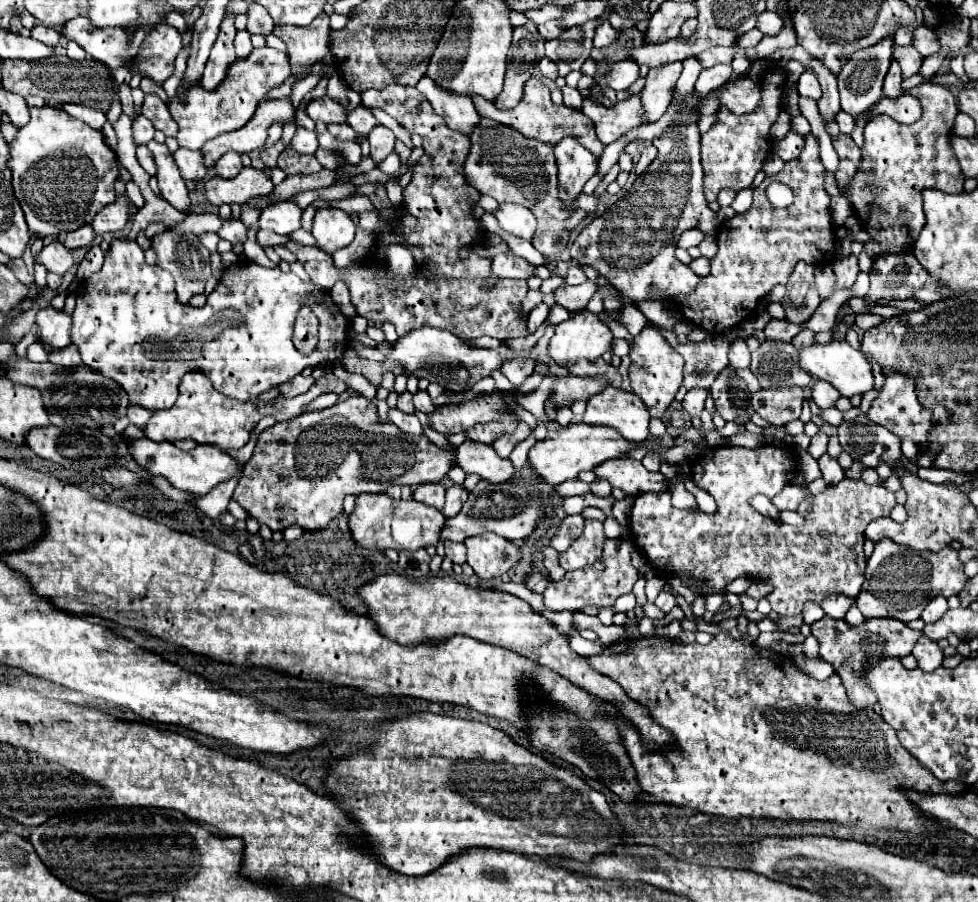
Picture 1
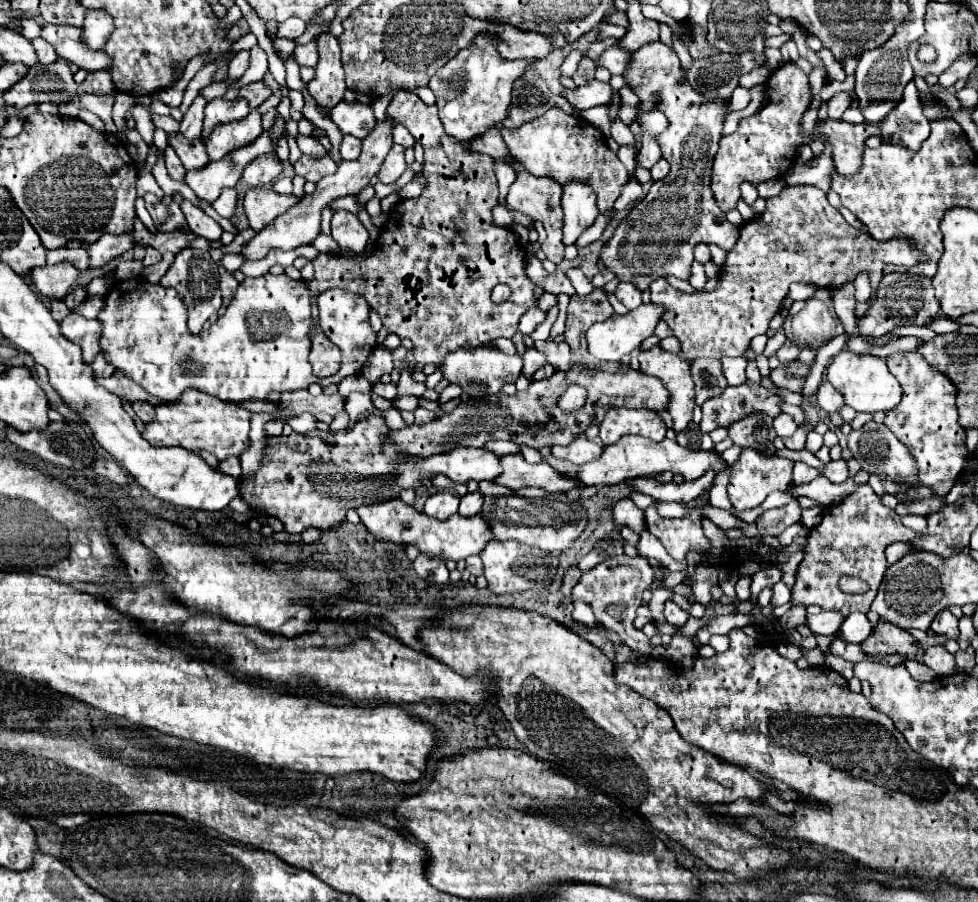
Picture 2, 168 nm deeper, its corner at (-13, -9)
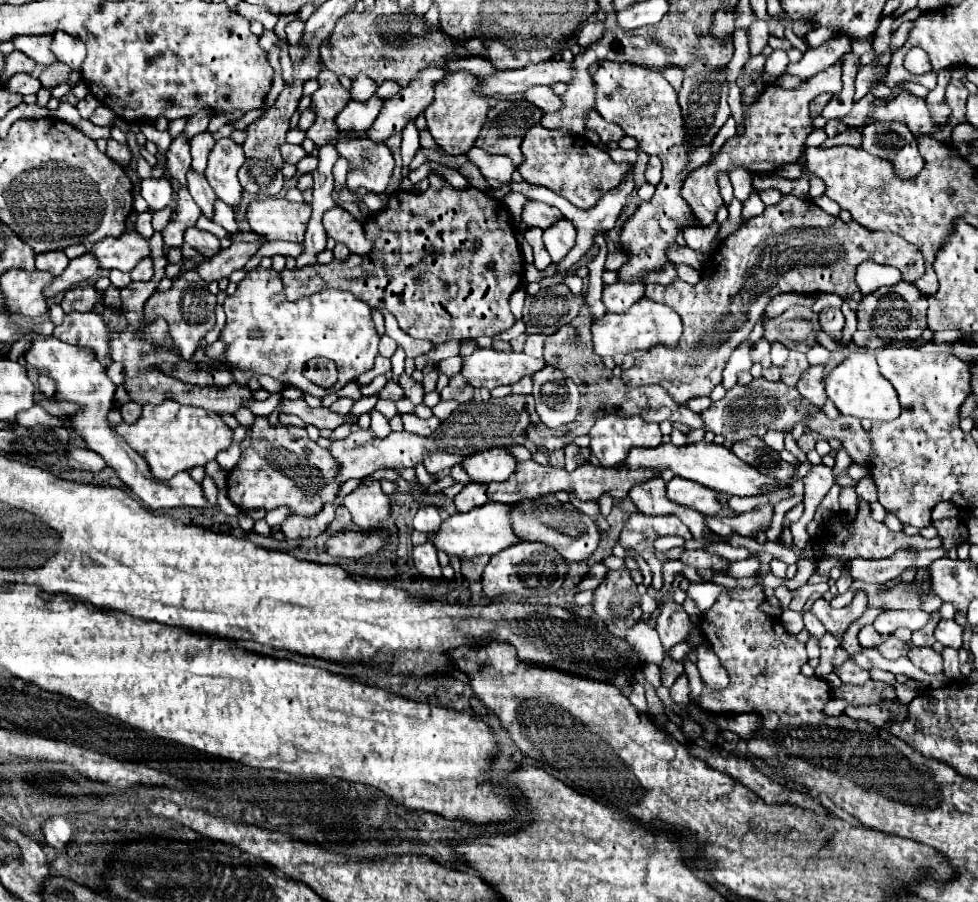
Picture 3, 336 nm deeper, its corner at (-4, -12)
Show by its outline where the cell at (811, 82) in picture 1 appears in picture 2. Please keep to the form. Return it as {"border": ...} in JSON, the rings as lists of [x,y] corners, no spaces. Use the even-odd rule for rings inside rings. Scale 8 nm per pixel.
{"border":[[[840,92],[840,94],[832,96],[832,98],[826,102],[826,106],[828,106],[828,118],[840,120],[842,114],[844,114],[844,110],[850,106],[850,96],[848,96],[848,92]]]}

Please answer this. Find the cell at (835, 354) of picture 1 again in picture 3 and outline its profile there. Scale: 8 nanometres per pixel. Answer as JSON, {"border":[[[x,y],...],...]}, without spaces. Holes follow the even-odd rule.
{"border":[[[871,349],[853,351],[843,363],[839,363],[825,379],[827,397],[835,403],[841,415],[851,415],[857,419],[871,421],[891,421],[901,413],[901,405],[893,385],[879,373],[875,353]]]}

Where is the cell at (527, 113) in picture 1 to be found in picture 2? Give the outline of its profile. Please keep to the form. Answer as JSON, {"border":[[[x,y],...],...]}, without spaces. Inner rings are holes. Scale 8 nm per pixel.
{"border":[[[550,108],[546,116],[538,116],[530,124],[522,124],[522,128],[508,130],[500,128],[500,134],[510,148],[510,154],[516,156],[534,176],[550,176],[560,184],[570,180],[590,180],[600,212],[612,212],[618,192],[622,192],[622,184],[628,180],[628,172],[616,152],[612,152],[606,144],[606,138],[598,128],[588,124],[582,118],[560,112],[560,108]]]}

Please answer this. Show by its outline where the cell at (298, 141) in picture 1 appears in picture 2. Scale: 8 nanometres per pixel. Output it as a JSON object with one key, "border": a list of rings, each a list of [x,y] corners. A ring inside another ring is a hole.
{"border":[[[298,136],[298,148],[306,156],[314,156],[314,158],[326,156],[326,148],[314,136],[308,136],[308,138],[306,136]]]}

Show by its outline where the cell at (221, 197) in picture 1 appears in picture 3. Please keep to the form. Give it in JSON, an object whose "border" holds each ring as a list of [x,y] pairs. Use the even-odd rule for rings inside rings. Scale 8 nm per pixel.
{"border":[[[285,197],[255,201],[247,209],[251,229],[269,241],[283,239],[301,243],[311,217],[309,203],[291,203]]]}

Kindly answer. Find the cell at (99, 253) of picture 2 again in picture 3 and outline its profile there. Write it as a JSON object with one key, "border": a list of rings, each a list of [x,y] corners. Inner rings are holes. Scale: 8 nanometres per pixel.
{"border":[[[85,253],[77,259],[71,259],[67,269],[59,277],[53,277],[49,287],[45,287],[45,299],[51,299],[57,293],[69,291],[77,285],[85,285],[89,281],[95,281],[101,275],[103,275],[103,271],[101,271],[97,259],[91,253]]]}

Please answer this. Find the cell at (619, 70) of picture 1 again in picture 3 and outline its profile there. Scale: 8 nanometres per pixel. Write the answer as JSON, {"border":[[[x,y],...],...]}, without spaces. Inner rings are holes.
{"border":[[[529,87],[523,91],[523,97],[533,103],[535,107],[539,107],[541,111],[557,111],[561,109],[561,97],[553,95],[553,91],[549,87]]]}

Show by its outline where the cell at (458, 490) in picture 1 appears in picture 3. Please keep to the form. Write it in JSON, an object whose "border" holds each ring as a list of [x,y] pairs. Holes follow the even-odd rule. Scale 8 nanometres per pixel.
{"border":[[[469,483],[455,497],[455,505],[463,513],[471,511],[473,507],[481,507],[487,501],[489,499],[487,499],[487,485],[485,483]]]}

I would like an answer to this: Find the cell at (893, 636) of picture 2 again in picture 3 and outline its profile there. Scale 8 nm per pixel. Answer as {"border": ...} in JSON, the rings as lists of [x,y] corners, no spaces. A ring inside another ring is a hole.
{"border":[[[863,627],[861,631],[859,631],[859,643],[861,643],[861,647],[877,647],[877,645],[881,645],[883,643],[883,635],[881,633],[877,633],[875,631],[875,627]]]}

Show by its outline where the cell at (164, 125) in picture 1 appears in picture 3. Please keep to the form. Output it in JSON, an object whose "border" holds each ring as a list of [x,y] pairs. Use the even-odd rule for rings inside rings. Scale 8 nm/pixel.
{"border":[[[189,171],[187,173],[187,189],[191,193],[191,197],[195,199],[195,203],[199,205],[201,213],[207,217],[207,219],[213,219],[213,205],[215,205],[215,191],[209,187],[205,175],[201,173],[195,173],[195,171]]]}

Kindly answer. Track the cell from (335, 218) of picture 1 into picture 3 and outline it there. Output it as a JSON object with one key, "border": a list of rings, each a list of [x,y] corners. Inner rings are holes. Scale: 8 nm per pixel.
{"border":[[[335,205],[323,215],[323,227],[329,237],[333,237],[339,243],[345,243],[351,249],[351,253],[365,255],[373,247],[373,241],[365,237],[363,225],[339,205]]]}

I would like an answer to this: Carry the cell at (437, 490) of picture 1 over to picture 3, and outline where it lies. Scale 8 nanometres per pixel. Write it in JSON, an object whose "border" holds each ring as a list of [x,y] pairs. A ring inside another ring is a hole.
{"border":[[[423,505],[419,507],[415,519],[413,519],[413,525],[417,531],[423,531],[427,535],[433,535],[439,531],[441,527],[441,515],[437,511],[435,505]]]}

